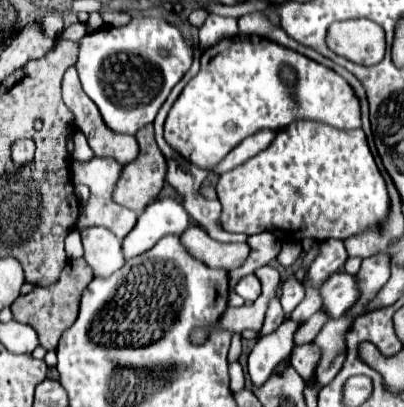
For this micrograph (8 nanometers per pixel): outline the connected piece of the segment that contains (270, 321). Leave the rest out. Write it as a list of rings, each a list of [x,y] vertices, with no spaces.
[[[273,299],[269,303],[269,309],[267,309],[267,317],[265,317],[265,323],[263,323],[263,329],[259,331],[259,339],[273,333],[279,325],[283,323],[283,309],[279,305],[279,299]]]

